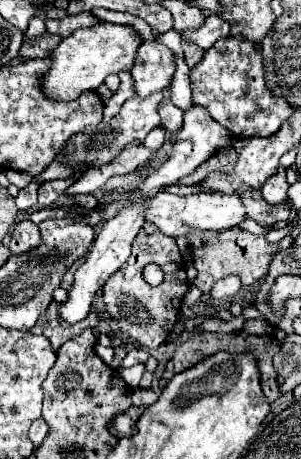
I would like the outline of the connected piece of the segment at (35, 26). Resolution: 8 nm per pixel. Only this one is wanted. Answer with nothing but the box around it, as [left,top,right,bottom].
[25,17,45,41]

